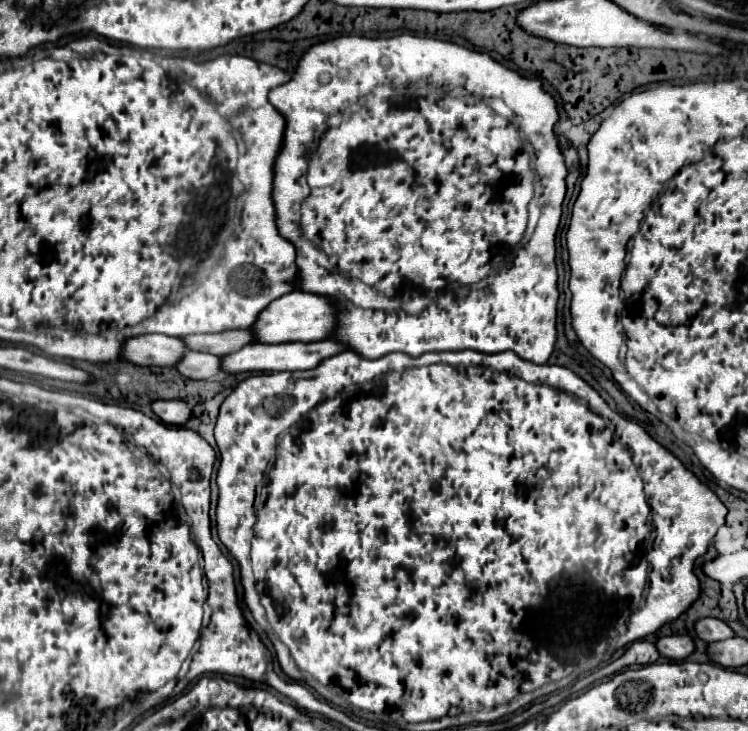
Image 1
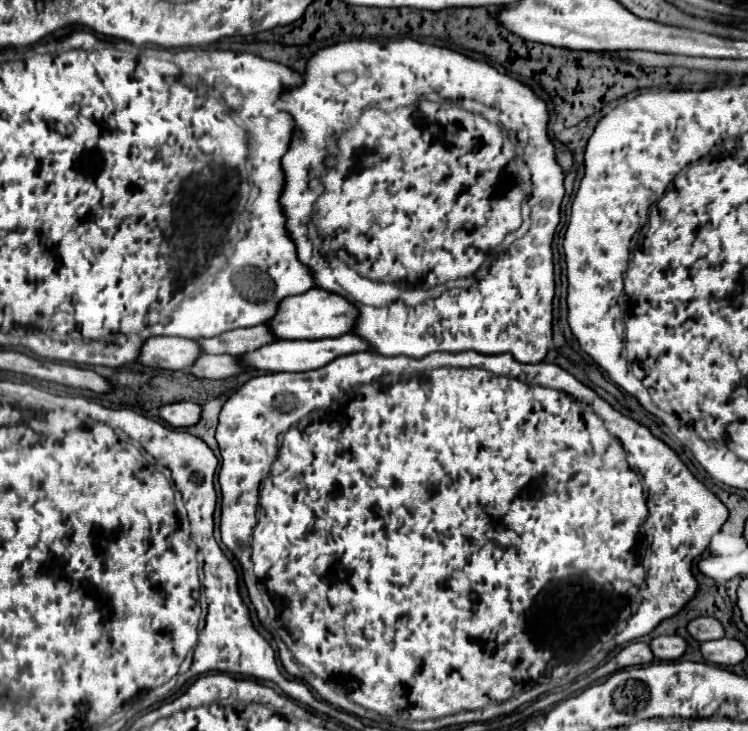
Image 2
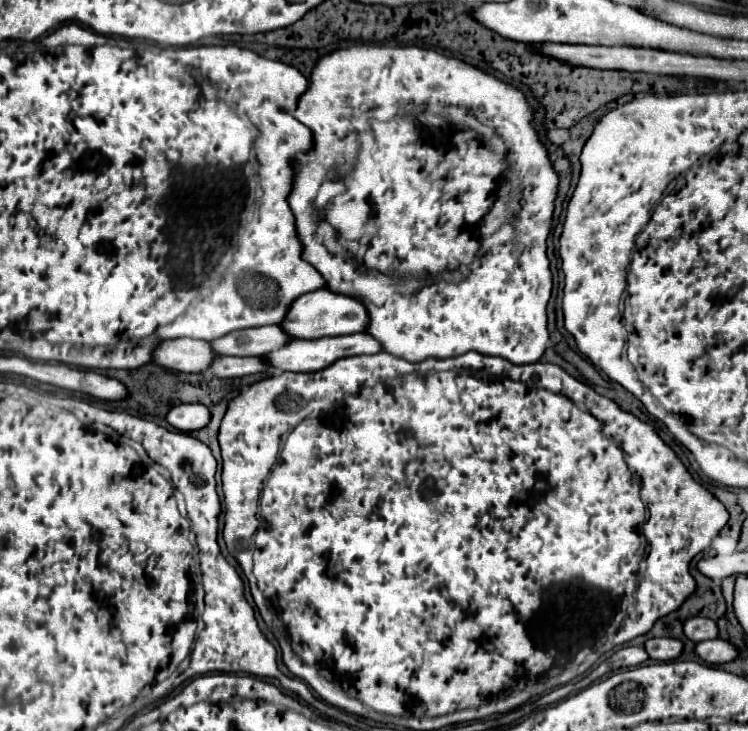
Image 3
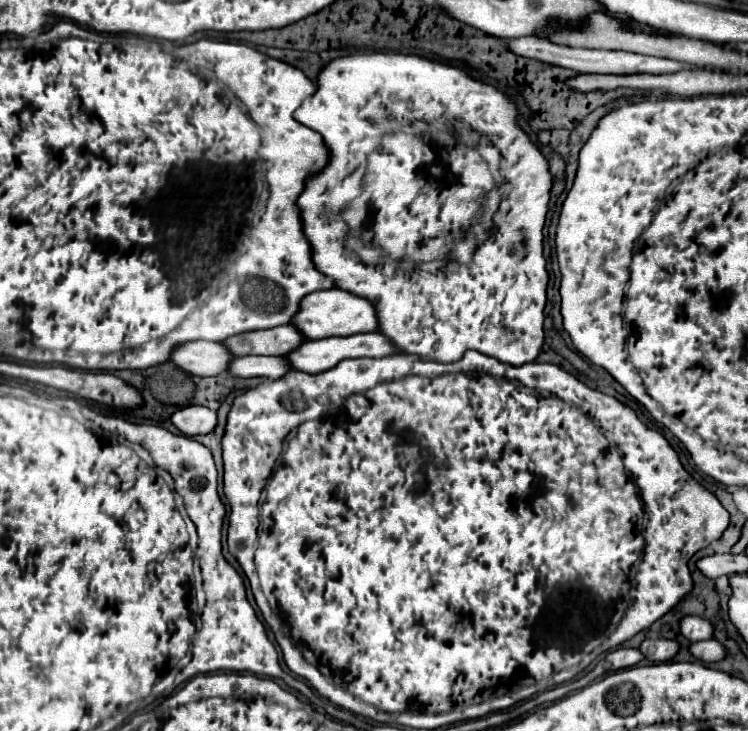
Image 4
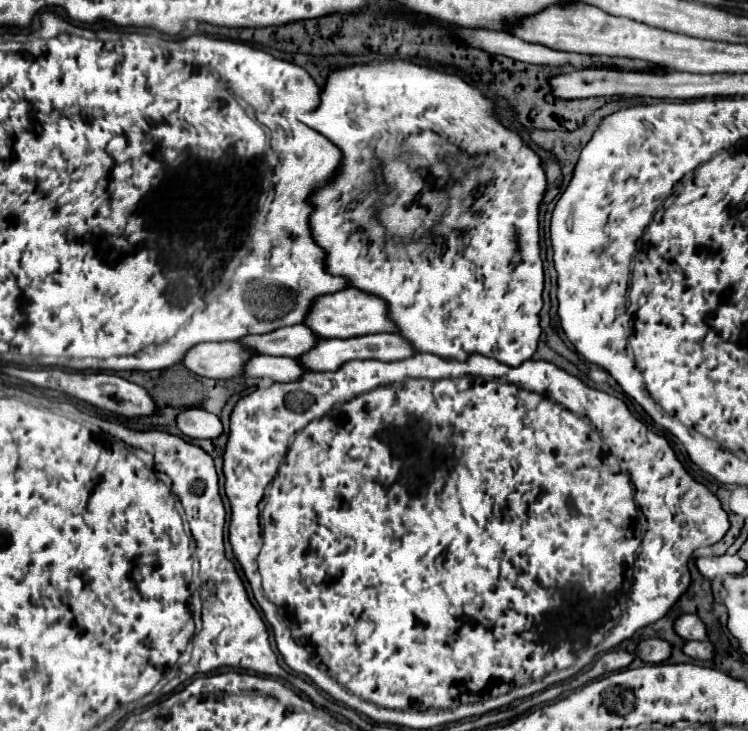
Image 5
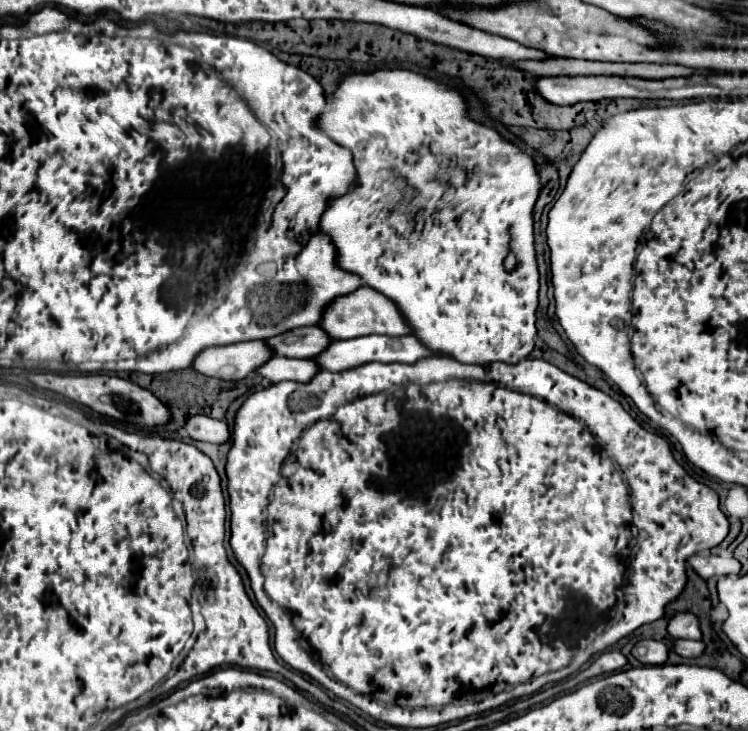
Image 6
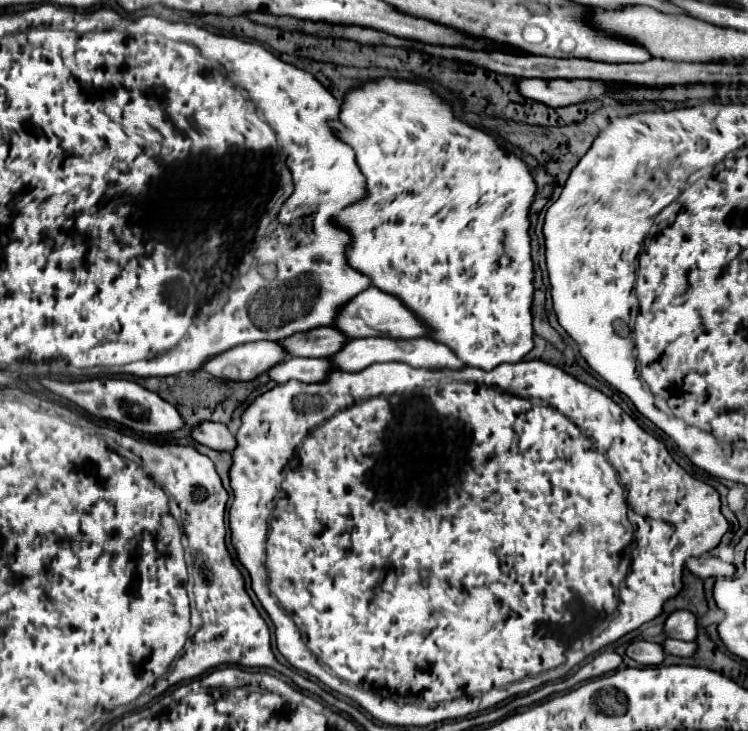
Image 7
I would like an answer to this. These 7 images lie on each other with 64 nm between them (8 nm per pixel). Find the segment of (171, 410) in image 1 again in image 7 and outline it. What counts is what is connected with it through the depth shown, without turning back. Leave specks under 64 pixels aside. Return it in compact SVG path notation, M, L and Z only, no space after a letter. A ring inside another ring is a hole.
M200 422L198 426L192 426L192 438L200 444L206 444L214 450L228 450L232 452L236 448L236 440L222 422Z

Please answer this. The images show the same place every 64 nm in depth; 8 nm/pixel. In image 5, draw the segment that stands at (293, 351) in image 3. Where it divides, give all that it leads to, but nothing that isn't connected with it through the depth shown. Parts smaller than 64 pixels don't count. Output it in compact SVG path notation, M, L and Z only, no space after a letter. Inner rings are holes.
M366 334L366 336L354 336L348 340L342 338L330 338L330 340L320 340L312 352L306 352L300 356L300 364L308 368L308 372L324 372L324 370L338 370L344 362L350 360L404 360L414 354L414 348L410 346L408 340L400 338L400 334Z

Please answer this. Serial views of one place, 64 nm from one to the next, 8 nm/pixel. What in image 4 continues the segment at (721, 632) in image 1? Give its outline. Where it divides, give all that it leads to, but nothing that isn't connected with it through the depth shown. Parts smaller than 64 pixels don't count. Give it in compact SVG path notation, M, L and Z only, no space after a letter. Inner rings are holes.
M684 616L680 622L680 634L684 638L688 638L690 642L700 642L700 640L708 640L714 634L712 624L706 618L700 616Z

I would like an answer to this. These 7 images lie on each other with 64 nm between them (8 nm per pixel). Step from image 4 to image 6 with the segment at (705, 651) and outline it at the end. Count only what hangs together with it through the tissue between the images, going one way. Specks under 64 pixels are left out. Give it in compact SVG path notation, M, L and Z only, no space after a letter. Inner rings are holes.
M676 640L674 650L676 654L684 656L684 658L698 658L704 654L706 644L704 642L696 642L696 640Z

